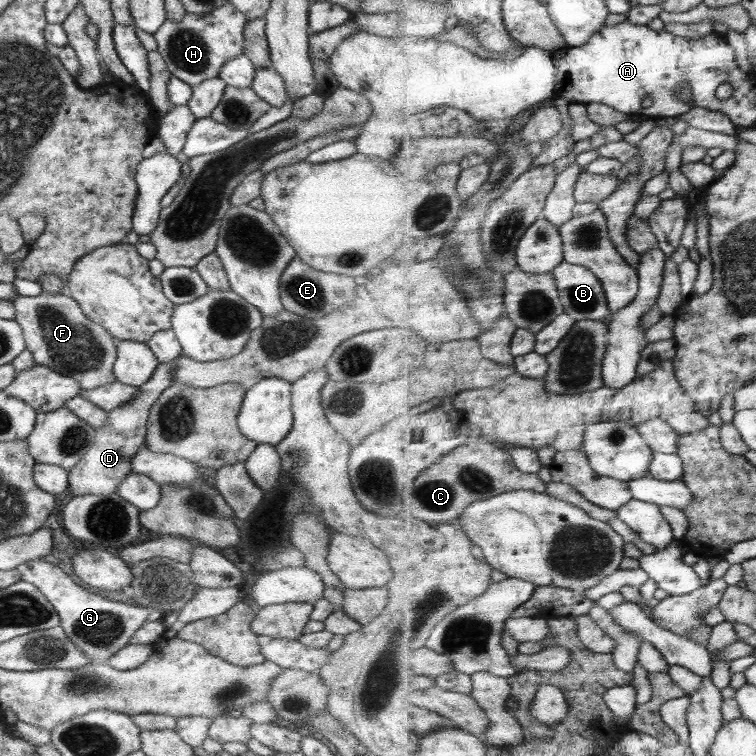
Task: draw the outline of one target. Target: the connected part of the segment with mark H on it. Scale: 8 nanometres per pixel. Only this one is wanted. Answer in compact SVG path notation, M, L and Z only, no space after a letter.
M226 1L206 13L186 13L180 22L172 22L167 18L153 36L157 42L157 51L164 58L170 74L190 86L196 86L208 78L216 78L228 59L243 54L246 22L246 15Z

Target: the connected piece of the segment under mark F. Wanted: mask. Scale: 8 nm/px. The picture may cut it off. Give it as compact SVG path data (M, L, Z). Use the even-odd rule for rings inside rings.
M42 292L38 296L16 295L14 321L21 327L33 362L48 366L64 377L74 378L80 387L92 390L116 381L113 365L117 360L116 339L104 326L91 322L71 296Z

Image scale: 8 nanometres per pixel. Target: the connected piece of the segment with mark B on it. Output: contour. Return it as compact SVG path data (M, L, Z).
M564 261L553 273L565 313L579 321L611 319L613 311L604 283L590 267Z

